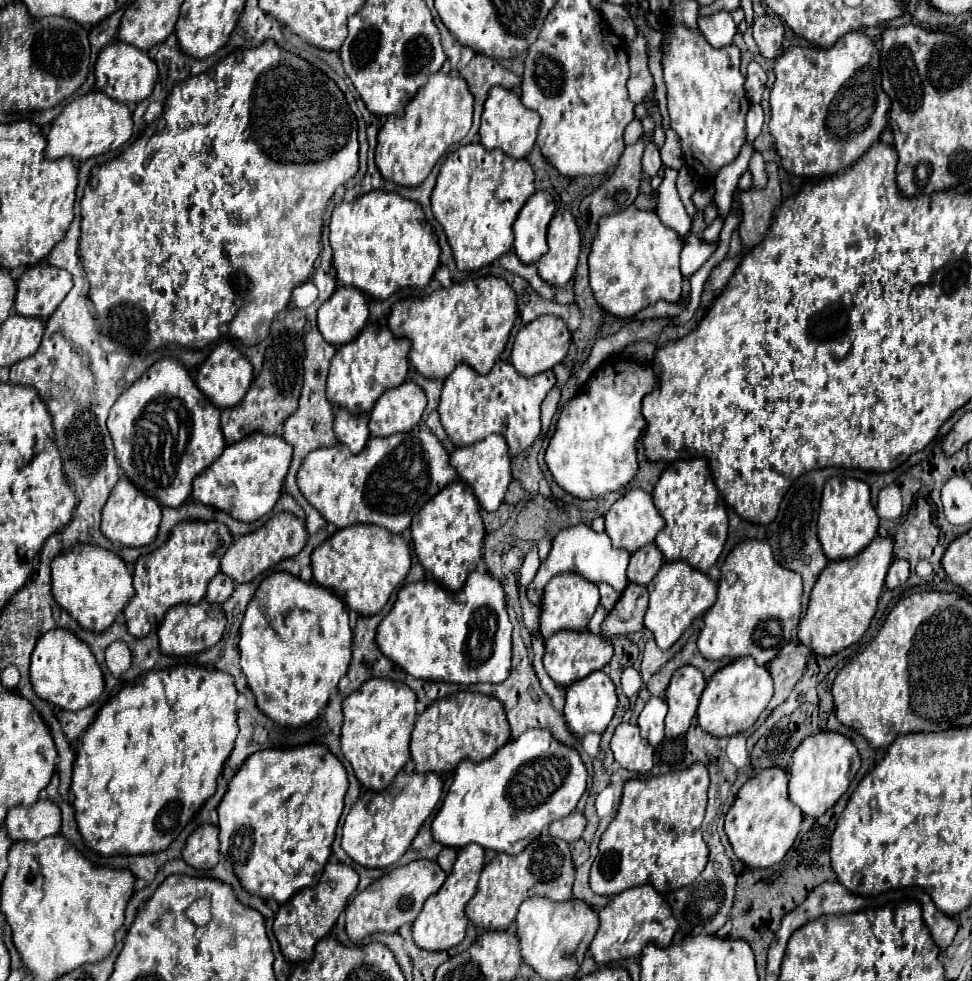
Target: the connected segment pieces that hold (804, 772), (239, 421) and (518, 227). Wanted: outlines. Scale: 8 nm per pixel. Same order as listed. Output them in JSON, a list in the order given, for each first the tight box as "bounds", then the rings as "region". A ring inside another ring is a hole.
[{"bounds":[789,732,859,818],"region":[[[817,732],[807,736],[793,752],[793,764],[789,766],[789,800],[797,804],[803,814],[813,818],[821,816],[847,792],[859,764],[859,752],[847,736],[839,732]]]},{"bounds":[221,332,303,444],"region":[[[281,332],[273,338],[271,346],[265,350],[265,362],[257,378],[253,380],[247,396],[243,398],[243,404],[237,404],[235,408],[223,408],[221,410],[221,430],[227,444],[235,444],[243,440],[245,436],[253,432],[265,432],[275,434],[287,416],[295,412],[301,388],[303,388],[303,336],[297,332]]]},{"bounds":[515,190,555,264],"region":[[[537,190],[521,208],[515,224],[515,254],[523,264],[537,262],[547,252],[547,226],[555,214],[555,200],[549,192]]]}]

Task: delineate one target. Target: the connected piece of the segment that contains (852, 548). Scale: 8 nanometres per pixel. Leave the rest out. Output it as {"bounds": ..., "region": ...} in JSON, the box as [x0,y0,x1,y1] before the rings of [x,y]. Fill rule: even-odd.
{"bounds":[817,477,879,560],"region":[[[848,477],[829,478],[821,496],[817,528],[819,528],[819,542],[829,560],[843,560],[859,554],[877,536],[879,528],[879,518],[871,506],[869,486],[861,480]]]}

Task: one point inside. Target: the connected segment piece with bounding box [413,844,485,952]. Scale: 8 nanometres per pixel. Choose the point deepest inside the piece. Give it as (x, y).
(442, 923)

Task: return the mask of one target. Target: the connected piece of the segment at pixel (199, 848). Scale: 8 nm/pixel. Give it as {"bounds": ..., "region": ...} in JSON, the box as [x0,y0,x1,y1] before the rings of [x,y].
{"bounds":[183,824,219,870],"region":[[[213,824],[199,826],[185,842],[183,860],[199,870],[213,868],[219,862],[219,828]]]}

